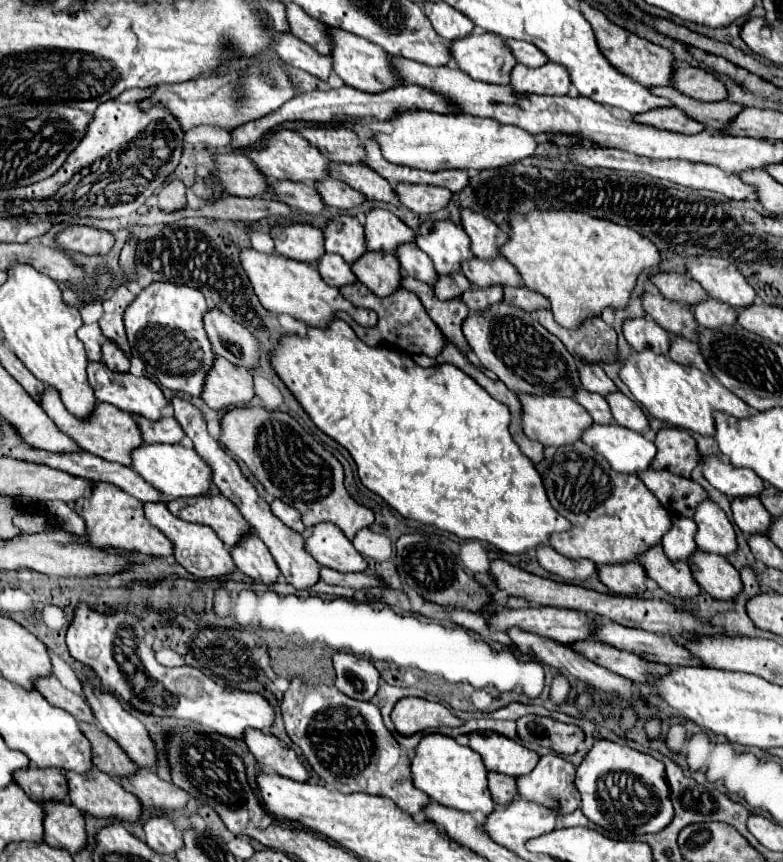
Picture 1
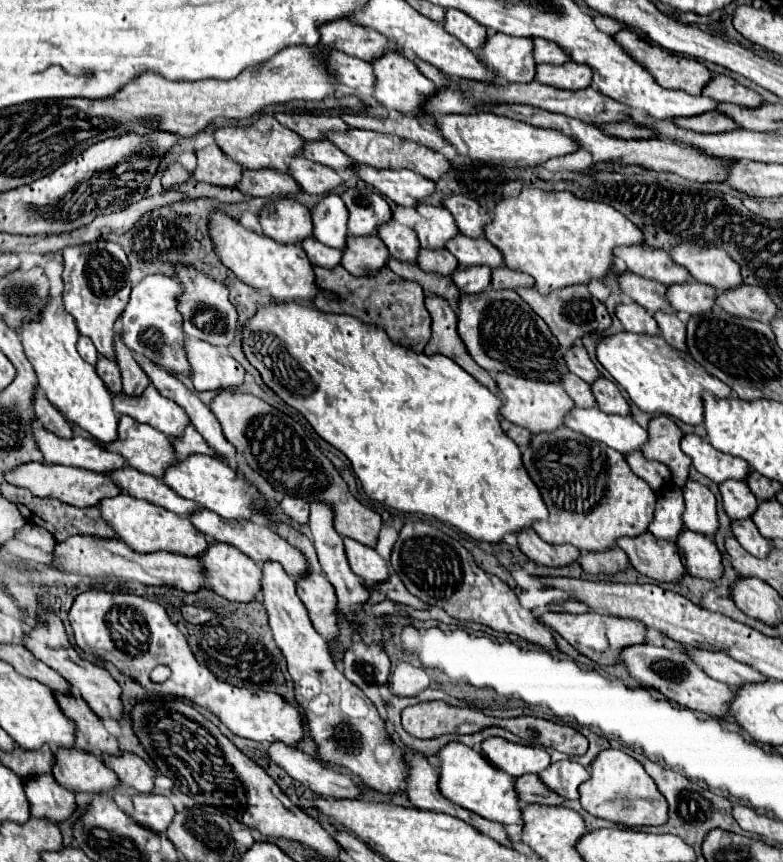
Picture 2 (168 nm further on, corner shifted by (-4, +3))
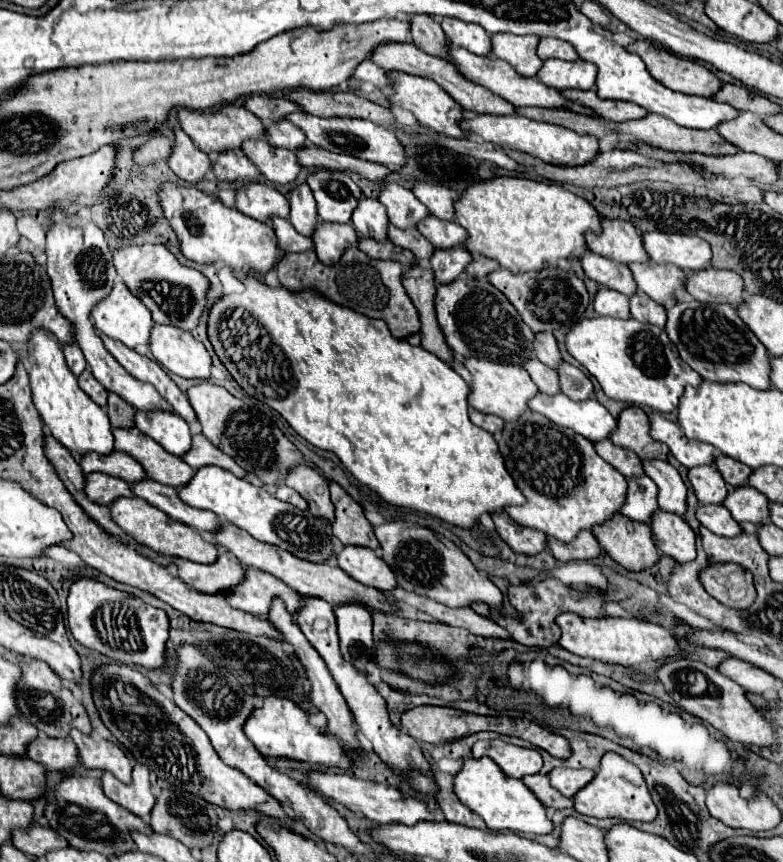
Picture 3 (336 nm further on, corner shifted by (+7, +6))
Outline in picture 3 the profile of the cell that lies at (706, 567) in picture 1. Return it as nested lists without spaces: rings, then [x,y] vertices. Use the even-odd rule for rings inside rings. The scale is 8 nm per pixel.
[[[659,509],[651,517],[651,531],[653,531],[653,541],[657,549],[673,557],[677,563],[691,561],[697,555],[695,533],[681,515]]]

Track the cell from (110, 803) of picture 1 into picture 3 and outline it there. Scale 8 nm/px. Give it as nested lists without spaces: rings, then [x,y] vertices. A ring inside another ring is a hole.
[[[33,739],[27,747],[27,757],[41,763],[51,771],[67,771],[67,767],[75,767],[79,761],[77,747],[71,739]]]

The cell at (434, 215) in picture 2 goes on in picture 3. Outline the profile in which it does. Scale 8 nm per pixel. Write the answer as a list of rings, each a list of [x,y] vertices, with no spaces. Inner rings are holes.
[[[389,181],[381,183],[377,199],[387,207],[389,221],[401,229],[415,227],[417,221],[421,221],[429,215],[425,205],[417,201],[417,197],[411,193],[411,189],[403,187],[399,183],[389,183]]]

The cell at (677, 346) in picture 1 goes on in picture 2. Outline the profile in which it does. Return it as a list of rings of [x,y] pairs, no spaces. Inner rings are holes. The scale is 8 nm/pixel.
[[[660,312],[654,314],[660,330],[662,330],[662,338],[676,350],[686,352],[686,324],[682,324],[676,316],[676,312]]]

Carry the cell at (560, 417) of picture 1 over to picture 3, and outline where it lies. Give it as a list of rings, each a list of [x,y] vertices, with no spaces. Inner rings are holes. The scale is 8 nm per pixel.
[[[467,357],[463,365],[473,377],[471,391],[469,391],[469,405],[479,409],[481,413],[497,415],[503,421],[515,421],[523,411],[527,411],[525,401],[529,401],[529,397],[535,397],[535,393],[539,393],[531,377],[519,365],[503,365],[487,359],[477,359],[477,357]]]

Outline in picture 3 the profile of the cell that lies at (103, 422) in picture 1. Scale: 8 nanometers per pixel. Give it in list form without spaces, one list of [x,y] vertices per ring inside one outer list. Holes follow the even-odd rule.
[[[137,427],[133,429],[115,429],[115,449],[129,453],[131,457],[137,457],[141,465],[145,465],[145,473],[149,473],[149,479],[181,489],[185,487],[195,471],[181,461],[179,457],[173,457],[171,453],[165,453],[157,441],[143,435]]]

